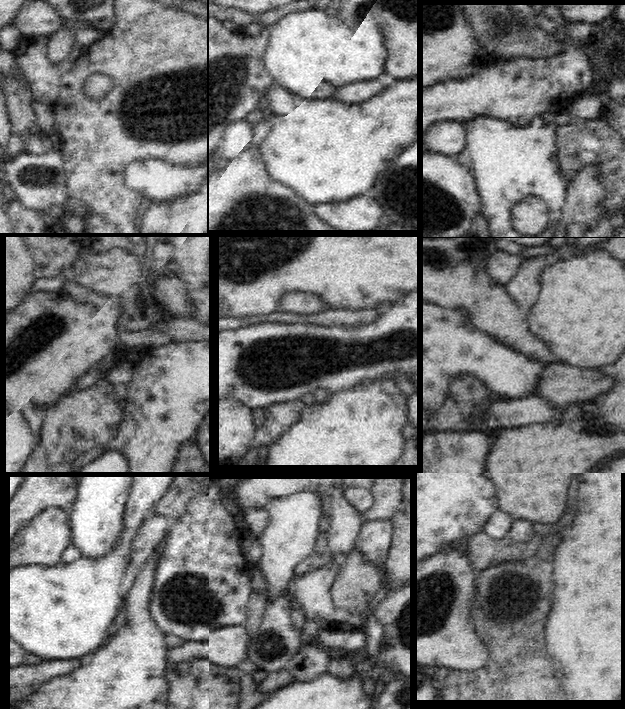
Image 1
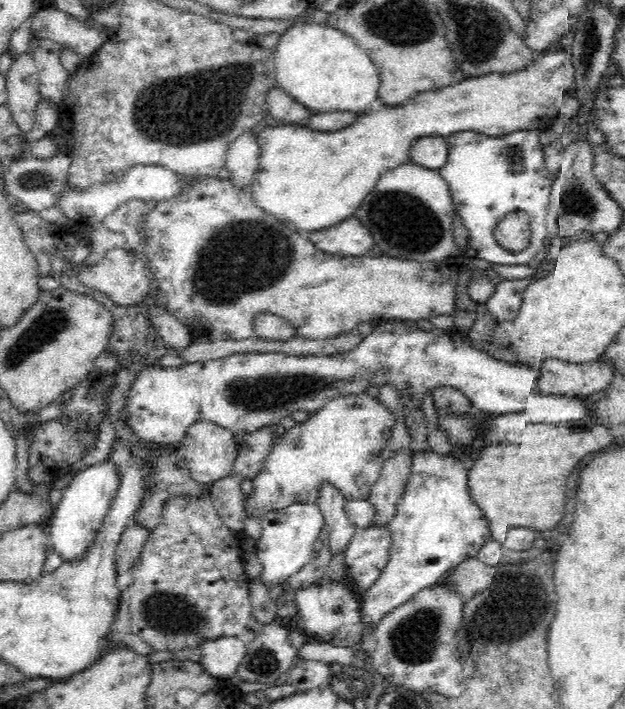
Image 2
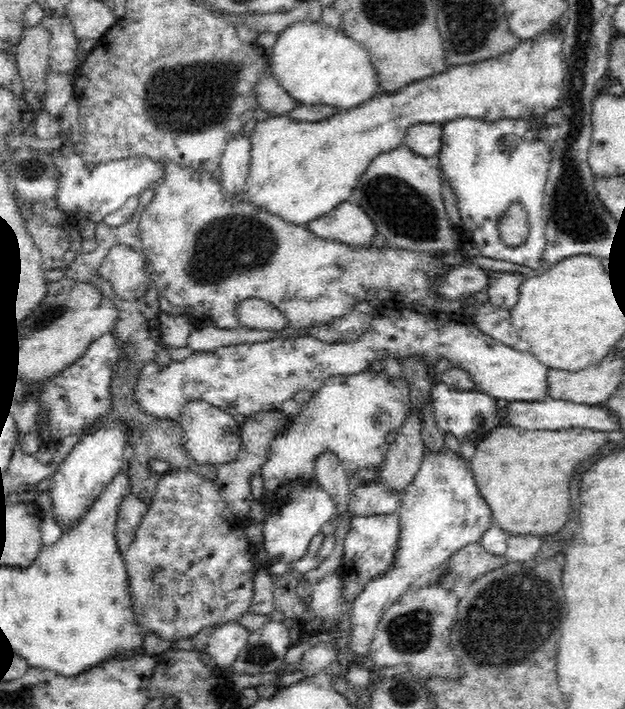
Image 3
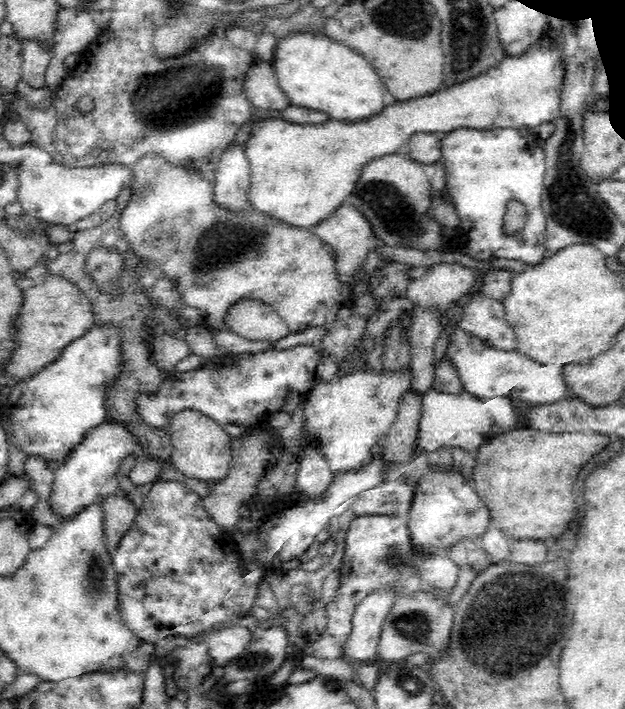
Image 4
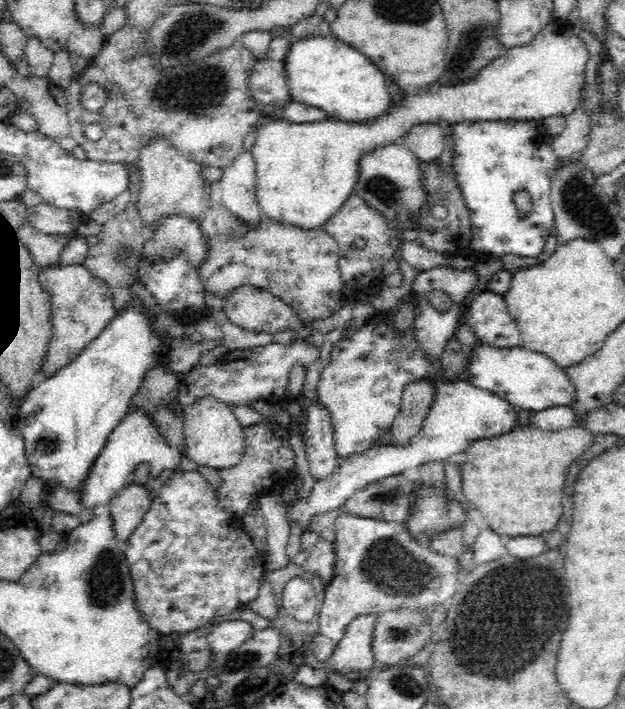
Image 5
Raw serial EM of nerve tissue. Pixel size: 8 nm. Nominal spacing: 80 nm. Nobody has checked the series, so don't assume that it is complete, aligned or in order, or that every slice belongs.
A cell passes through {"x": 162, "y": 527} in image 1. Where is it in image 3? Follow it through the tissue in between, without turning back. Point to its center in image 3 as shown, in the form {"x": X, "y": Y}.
{"x": 132, "y": 507}

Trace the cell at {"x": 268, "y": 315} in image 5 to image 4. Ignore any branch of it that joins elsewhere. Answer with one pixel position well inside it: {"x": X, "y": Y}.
{"x": 253, "y": 319}

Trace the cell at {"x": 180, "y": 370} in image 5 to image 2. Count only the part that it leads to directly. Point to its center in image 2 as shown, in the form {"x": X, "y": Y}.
{"x": 178, "y": 339}

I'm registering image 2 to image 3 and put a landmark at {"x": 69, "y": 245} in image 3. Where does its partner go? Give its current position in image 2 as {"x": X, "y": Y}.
{"x": 62, "y": 249}

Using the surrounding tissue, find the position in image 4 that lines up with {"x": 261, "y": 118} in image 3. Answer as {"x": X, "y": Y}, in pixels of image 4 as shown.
{"x": 258, "y": 117}

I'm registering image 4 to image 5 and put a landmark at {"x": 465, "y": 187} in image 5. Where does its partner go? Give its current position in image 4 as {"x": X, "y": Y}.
{"x": 458, "y": 191}

